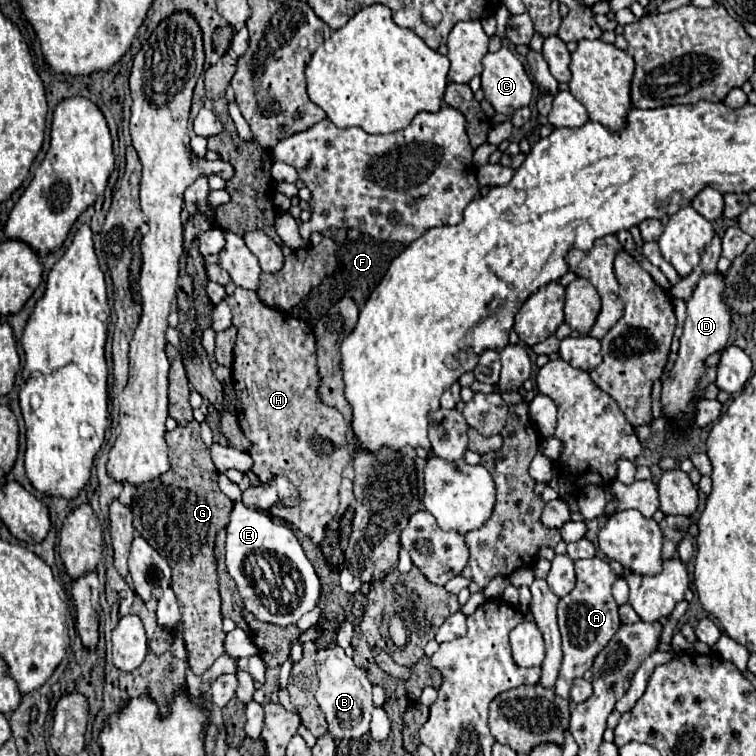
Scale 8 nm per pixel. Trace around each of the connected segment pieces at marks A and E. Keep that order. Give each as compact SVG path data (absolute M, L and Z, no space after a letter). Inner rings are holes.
M588 558L588 560L576 560L576 588L560 598L558 602L558 624L562 632L562 652L564 660L560 666L560 674L556 680L556 694L570 698L570 684L574 678L580 678L586 670L592 668L594 658L600 654L600 650L610 642L610 638L620 628L618 618L618 604L612 596L612 584L618 578L628 578L630 570L624 570L620 576L612 572L608 562L602 558Z
M242 502L234 504L230 522L228 522L228 536L226 536L226 568L228 574L234 578L236 588L242 596L244 608L252 612L262 622L274 624L296 624L300 616L314 610L320 600L320 580L306 558L298 538L286 524L276 524L274 518L262 514L256 508L246 508ZM260 554L282 554L288 562L300 572L300 586L292 592L290 598L272 598L272 590L264 586L264 574L260 576Z

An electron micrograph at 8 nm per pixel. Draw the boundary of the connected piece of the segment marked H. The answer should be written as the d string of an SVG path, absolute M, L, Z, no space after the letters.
M236 288L234 294L226 296L226 302L232 310L232 324L238 328L232 382L236 392L236 414L240 420L240 428L244 436L252 442L252 450L248 452L254 460L252 472L260 478L262 484L268 484L276 474L282 474L298 488L298 506L274 505L269 512L290 524L292 528L304 532L314 544L320 544L324 528L338 510L338 490L342 484L342 472L350 466L352 454L348 444L346 420L336 408L326 406L318 396L320 376L316 364L314 332L306 322L262 304L254 290Z

